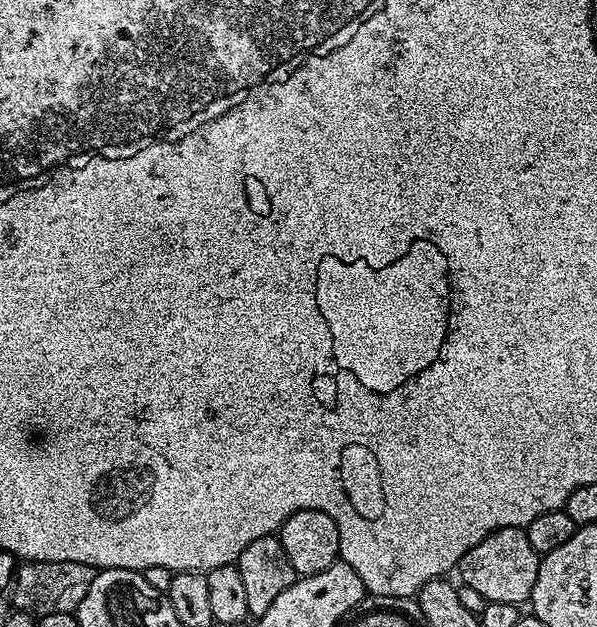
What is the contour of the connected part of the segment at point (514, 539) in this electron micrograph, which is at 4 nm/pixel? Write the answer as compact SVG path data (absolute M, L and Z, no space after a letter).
M507 526L495 530L486 540L474 544L466 556L462 556L458 567L460 582L474 588L484 597L485 602L514 602L524 604L532 597L534 580L538 580L541 555L530 548L527 529Z

